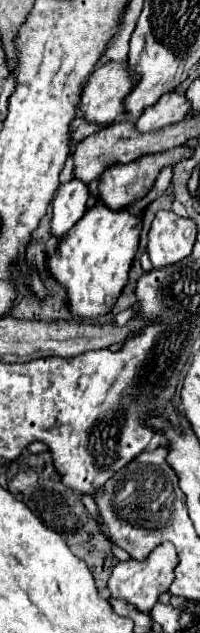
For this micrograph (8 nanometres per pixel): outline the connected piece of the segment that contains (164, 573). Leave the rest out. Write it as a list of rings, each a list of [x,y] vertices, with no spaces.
[[[162,542],[144,562],[136,562],[136,560],[120,562],[112,570],[112,576],[108,580],[108,588],[112,592],[112,598],[126,600],[128,604],[136,606],[140,612],[150,614],[150,610],[158,602],[160,594],[168,592],[168,588],[172,584],[172,578],[174,578],[174,560],[176,560],[174,546],[170,542]]]

